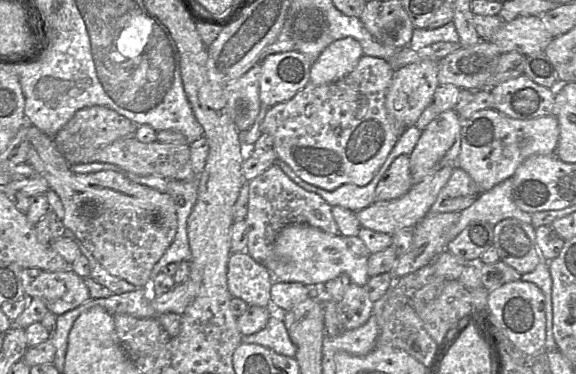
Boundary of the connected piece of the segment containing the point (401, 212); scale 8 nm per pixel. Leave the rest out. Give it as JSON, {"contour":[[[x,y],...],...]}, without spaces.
{"contour":[[[445,166],[422,181],[414,184],[403,196],[387,201],[374,201],[356,212],[361,227],[393,235],[402,229],[412,229],[423,219],[433,206],[440,190],[445,186],[453,169],[457,166]]]}

